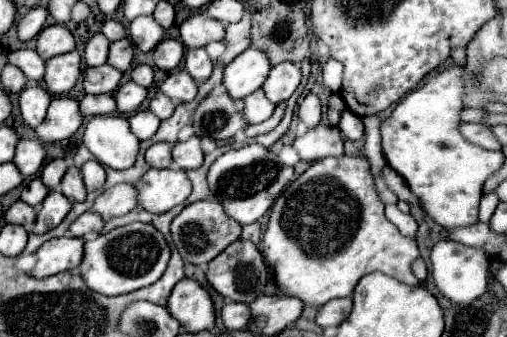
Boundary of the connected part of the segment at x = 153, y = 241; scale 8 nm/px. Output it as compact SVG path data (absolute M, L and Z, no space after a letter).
M130 223L86 241L84 259L78 267L78 273L90 291L100 295L122 295L158 281L166 271L168 259L170 247L154 225Z

